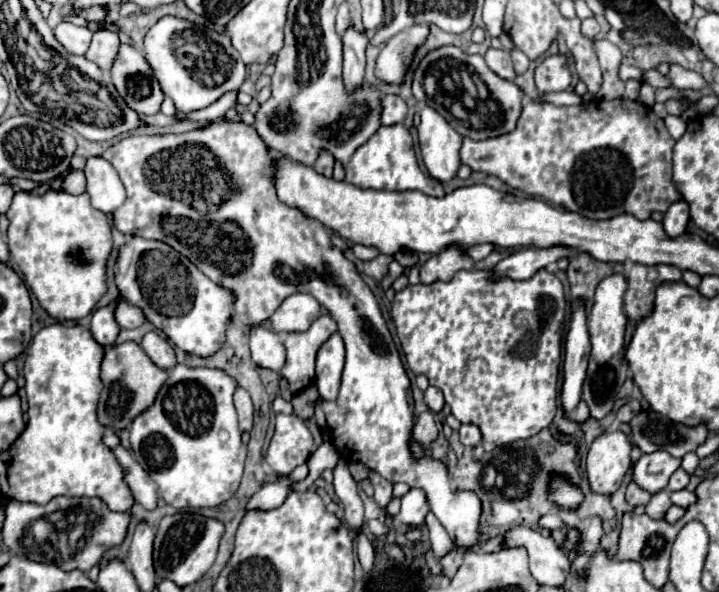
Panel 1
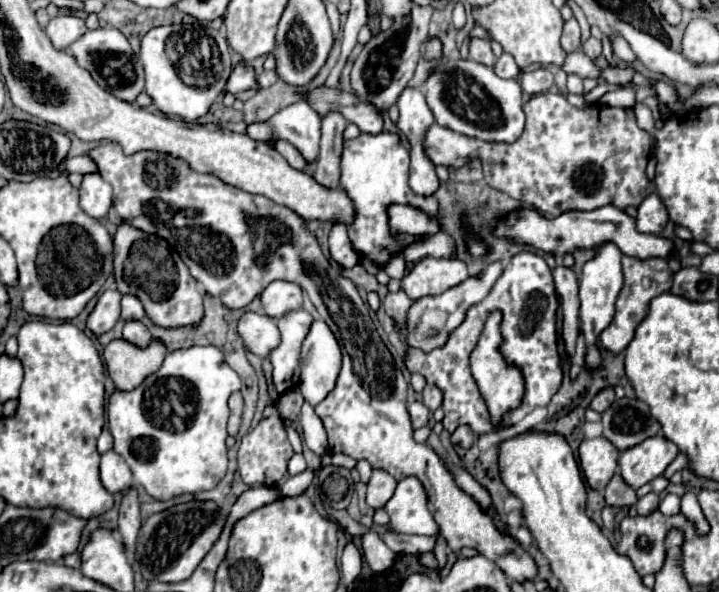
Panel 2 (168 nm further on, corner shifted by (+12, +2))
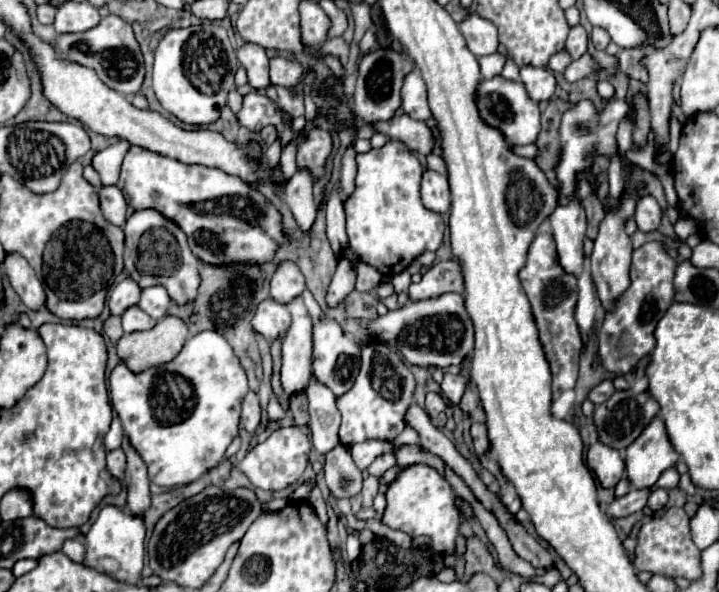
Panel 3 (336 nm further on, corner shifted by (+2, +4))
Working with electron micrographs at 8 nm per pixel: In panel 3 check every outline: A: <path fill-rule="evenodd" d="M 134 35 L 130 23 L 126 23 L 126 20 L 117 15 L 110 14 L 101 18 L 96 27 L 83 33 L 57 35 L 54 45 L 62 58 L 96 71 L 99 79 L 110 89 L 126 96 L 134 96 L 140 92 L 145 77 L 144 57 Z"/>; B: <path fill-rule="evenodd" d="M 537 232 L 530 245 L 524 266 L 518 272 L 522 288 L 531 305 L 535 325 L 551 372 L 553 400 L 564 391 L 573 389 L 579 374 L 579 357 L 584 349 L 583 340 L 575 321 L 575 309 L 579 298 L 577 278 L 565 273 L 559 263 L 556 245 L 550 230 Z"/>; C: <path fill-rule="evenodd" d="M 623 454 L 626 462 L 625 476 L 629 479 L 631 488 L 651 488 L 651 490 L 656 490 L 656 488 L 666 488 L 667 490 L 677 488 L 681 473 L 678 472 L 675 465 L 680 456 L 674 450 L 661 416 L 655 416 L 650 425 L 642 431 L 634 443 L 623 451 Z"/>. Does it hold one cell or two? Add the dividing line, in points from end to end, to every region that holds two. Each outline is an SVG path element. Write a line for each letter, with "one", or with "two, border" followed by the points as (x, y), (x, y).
A: one
B: one
C: two, border (674, 467), (668, 468), (650, 487)

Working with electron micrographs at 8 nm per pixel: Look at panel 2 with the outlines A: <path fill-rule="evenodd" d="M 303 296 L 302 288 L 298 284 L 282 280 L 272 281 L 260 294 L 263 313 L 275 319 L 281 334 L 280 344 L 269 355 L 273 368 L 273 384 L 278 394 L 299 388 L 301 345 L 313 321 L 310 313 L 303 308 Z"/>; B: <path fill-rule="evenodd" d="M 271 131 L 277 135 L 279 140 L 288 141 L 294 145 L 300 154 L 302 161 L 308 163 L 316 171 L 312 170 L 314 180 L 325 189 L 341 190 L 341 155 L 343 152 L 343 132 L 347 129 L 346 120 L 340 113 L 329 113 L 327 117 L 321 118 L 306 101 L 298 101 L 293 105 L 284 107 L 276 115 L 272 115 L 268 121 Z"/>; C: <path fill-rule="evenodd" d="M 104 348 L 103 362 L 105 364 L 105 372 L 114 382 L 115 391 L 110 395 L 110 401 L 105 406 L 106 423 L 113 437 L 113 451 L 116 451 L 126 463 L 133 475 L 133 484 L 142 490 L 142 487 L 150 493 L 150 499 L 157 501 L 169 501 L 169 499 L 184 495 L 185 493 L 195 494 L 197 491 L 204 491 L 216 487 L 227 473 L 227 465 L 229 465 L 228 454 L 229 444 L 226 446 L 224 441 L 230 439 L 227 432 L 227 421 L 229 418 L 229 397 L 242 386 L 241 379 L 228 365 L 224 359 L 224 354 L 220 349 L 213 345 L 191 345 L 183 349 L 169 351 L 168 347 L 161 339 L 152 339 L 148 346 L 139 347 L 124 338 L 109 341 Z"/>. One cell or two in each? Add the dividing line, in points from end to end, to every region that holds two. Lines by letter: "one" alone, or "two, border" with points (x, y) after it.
A: two, border (302, 308), (289, 309), (275, 320)
B: two, border (322, 118), (320, 122), (319, 150), (313, 165)
C: two, border (169, 351), (163, 358), (161, 365), (134, 388), (128, 390), (115, 389)

